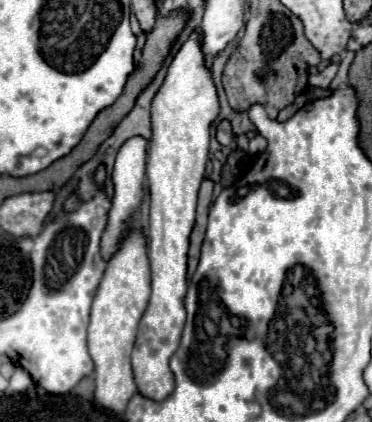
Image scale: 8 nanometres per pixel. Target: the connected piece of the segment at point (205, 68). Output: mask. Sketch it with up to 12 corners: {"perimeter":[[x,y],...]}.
{"perimeter":[[202,33],[152,99],[152,293],[132,369],[174,389],[188,243],[220,113]]}

